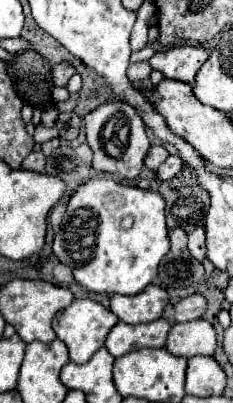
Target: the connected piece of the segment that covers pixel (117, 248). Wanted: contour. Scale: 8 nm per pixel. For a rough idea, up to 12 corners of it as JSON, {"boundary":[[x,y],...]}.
{"boundary":[[92,179],[54,255],[92,293],[136,295],[170,251],[164,197]]}

